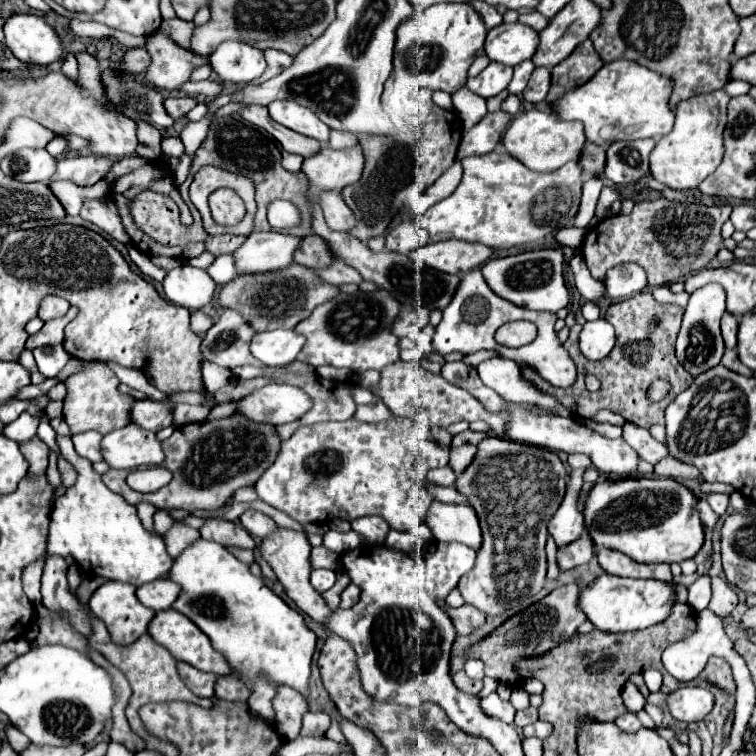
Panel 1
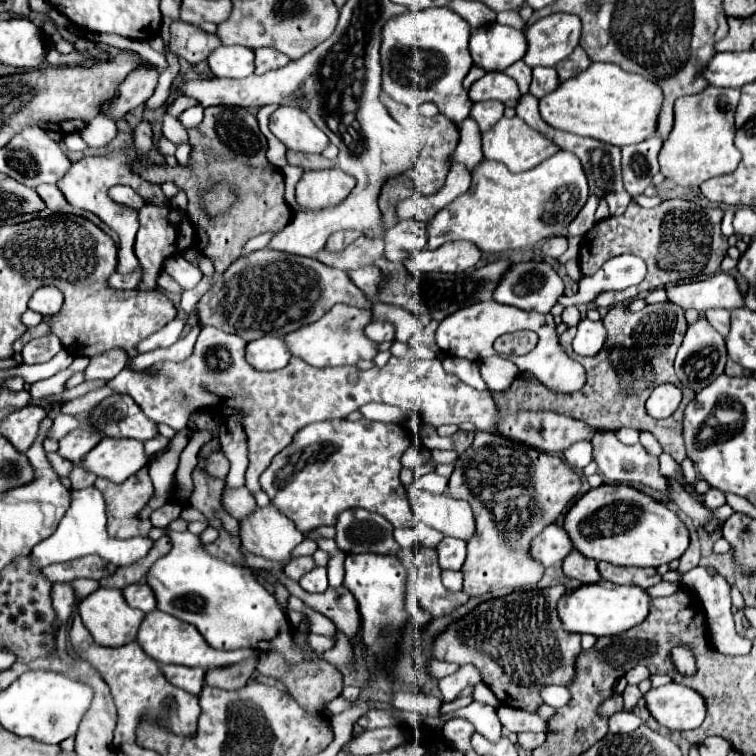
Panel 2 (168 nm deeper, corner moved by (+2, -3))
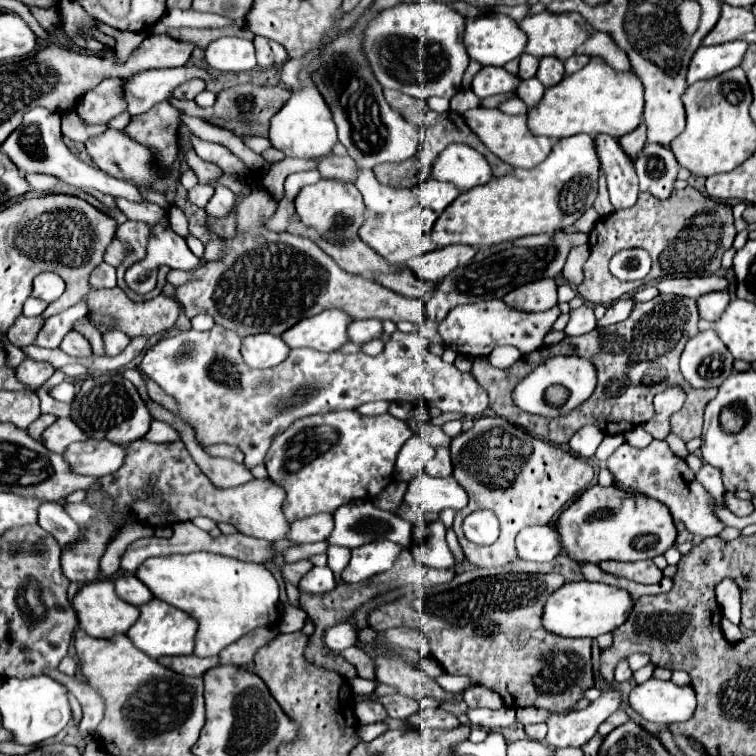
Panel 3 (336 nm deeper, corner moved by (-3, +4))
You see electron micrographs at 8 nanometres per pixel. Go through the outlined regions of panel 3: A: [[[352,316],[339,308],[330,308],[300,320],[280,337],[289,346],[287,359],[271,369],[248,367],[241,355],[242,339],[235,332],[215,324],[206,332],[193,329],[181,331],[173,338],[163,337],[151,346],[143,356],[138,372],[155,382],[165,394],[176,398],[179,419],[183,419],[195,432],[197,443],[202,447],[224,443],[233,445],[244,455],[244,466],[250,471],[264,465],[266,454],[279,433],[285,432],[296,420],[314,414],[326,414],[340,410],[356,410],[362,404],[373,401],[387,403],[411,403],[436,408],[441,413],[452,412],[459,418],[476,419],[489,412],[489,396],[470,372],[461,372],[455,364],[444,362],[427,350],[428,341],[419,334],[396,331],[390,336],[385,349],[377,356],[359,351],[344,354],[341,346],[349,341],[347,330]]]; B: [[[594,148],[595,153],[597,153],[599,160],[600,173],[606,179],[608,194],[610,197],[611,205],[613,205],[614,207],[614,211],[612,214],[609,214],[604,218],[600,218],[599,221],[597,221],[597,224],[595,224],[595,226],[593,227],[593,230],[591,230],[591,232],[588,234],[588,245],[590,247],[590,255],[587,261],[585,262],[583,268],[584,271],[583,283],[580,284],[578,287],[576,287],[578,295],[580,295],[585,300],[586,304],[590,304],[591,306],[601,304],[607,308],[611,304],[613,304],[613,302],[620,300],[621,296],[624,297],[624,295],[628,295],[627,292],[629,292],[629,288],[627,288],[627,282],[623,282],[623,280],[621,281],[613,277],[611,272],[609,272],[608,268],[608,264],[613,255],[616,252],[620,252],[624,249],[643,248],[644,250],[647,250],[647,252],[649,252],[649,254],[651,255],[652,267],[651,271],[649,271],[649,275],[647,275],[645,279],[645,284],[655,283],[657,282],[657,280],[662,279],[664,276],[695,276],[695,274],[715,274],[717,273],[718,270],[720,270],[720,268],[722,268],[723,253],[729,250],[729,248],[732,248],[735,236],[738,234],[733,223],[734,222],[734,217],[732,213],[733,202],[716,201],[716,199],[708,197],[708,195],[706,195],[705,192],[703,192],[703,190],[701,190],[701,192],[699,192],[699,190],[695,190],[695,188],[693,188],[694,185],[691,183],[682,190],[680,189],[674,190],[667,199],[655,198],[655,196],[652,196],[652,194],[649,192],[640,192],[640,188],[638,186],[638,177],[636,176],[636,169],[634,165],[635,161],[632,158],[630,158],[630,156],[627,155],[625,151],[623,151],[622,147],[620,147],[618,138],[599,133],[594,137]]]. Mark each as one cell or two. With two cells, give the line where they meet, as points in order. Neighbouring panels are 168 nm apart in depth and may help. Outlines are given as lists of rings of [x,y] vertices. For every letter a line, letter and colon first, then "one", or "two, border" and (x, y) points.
A: two, border (290, 349), (311, 348), (328, 352), (339, 351)
B: two, border (640, 192), (633, 204), (614, 211)

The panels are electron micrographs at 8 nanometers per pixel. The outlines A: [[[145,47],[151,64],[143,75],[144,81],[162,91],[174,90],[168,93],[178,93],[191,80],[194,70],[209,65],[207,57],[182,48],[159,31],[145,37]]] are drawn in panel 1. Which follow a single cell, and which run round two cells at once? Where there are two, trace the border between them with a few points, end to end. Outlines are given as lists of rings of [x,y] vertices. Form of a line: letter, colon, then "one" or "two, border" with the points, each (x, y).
A: one

